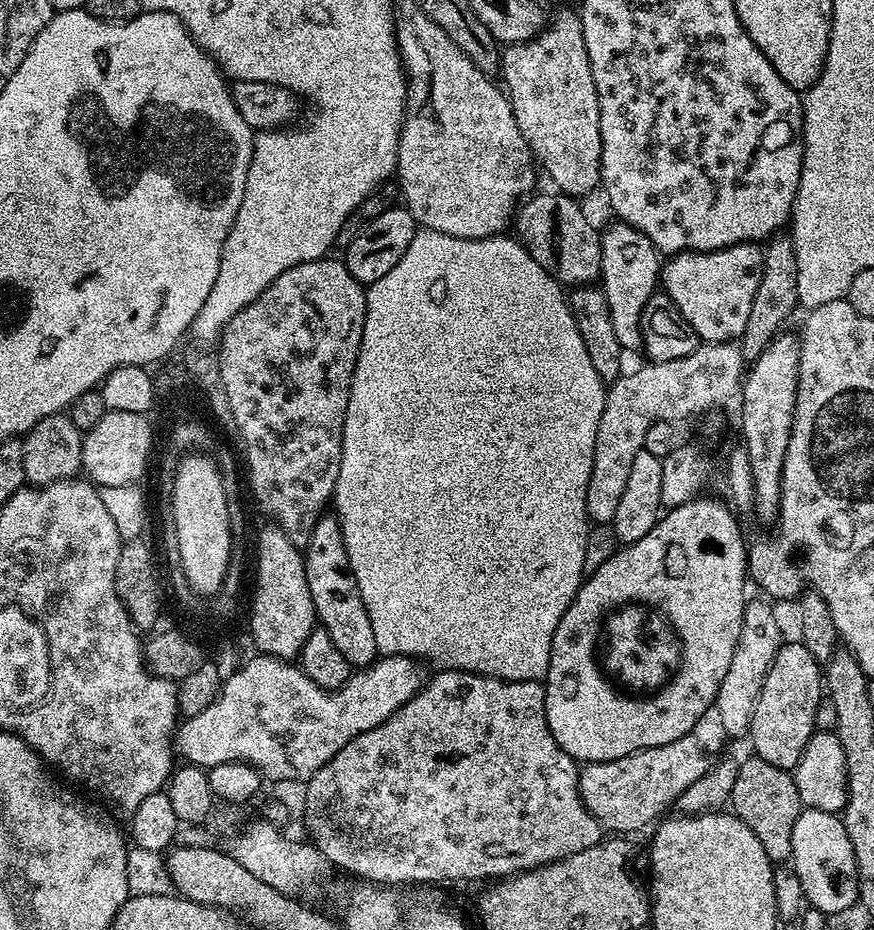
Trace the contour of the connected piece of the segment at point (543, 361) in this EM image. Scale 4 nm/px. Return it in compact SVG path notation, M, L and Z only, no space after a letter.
M501 234L490 240L466 240L459 245L460 252L455 252L452 248L446 249L445 252L409 250L406 254L402 254L398 266L394 266L394 270L390 270L386 278L378 278L378 282L367 285L368 309L360 353L352 375L350 402L346 406L342 466L338 470L334 515L342 526L342 538L346 542L346 554L350 558L350 570L358 582L358 594L362 594L366 614L370 614L370 626L374 626L374 642L378 642L378 653L386 656L411 656L429 665L437 664L435 667L440 670L476 672L480 676L493 676L499 680L543 681L547 677L550 666L550 646L554 642L554 630L558 630L558 622L562 622L562 614L566 614L570 602L576 597L576 592L586 576L584 570L586 538L590 527L586 510L586 486L590 482L590 470L594 466L594 442L598 438L598 418L602 418L606 381L590 363L590 354L586 354L582 334L578 334L578 326L574 322L572 310L568 307L568 297L560 281L530 256L519 239L512 236L511 238L508 234Z

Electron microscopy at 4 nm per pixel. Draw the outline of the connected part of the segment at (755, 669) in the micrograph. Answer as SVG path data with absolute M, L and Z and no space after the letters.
M749 599L745 603L738 646L734 650L734 658L730 658L730 670L726 670L726 678L722 678L718 686L714 716L716 712L728 736L747 737L749 735L754 706L758 702L758 694L762 694L762 682L766 682L766 674L782 643L780 620L776 617L775 610L771 608L773 605L767 599L759 599Z

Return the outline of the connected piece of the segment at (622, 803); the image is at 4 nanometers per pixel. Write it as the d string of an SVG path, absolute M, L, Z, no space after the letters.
M695 735L683 736L678 738L678 742L666 742L666 746L638 750L634 754L626 754L626 758L584 764L580 768L580 797L586 810L590 810L601 829L608 831L609 828L612 834L628 834L624 832L636 832L647 824L655 825L675 805L678 794L682 794L686 786L698 782L698 778L702 778L702 774L709 770L710 759L696 739Z

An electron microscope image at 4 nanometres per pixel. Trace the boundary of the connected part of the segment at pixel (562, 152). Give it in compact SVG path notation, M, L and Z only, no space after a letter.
M575 11L564 12L549 23L532 40L521 44L509 44L500 57L499 71L504 72L503 87L512 102L512 113L526 138L535 163L548 171L561 193L573 198L583 198L587 192L601 187L600 159L602 158L602 134L600 133L600 107L594 86L594 74L590 70L590 58L586 54L584 27Z

